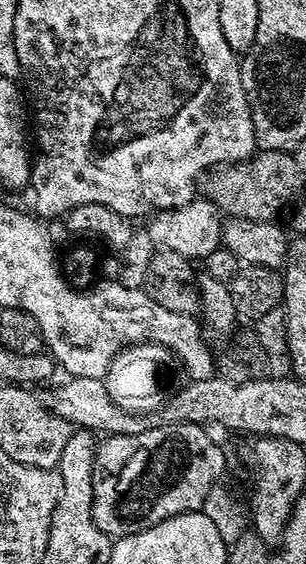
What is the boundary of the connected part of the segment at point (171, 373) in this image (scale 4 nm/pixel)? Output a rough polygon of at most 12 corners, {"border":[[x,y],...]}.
{"border":[[164,346],[120,350],[103,378],[126,410],[158,410],[180,389]]}

